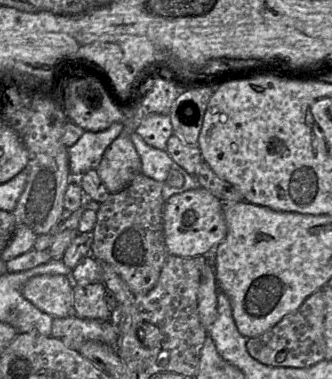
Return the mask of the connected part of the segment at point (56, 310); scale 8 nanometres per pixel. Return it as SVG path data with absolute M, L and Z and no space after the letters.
M34 276L24 284L22 295L39 310L53 318L63 318L74 314L73 282L70 276Z

